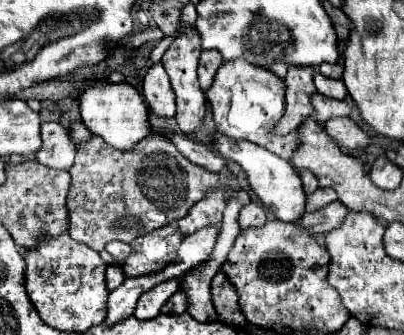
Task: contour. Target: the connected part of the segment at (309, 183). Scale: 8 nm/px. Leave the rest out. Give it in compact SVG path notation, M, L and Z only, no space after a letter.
M304 169L304 171L298 171L298 175L300 175L300 179L302 179L306 195L311 194L312 191L316 191L316 187L318 187L318 179L316 179L316 175L314 175L312 171Z

